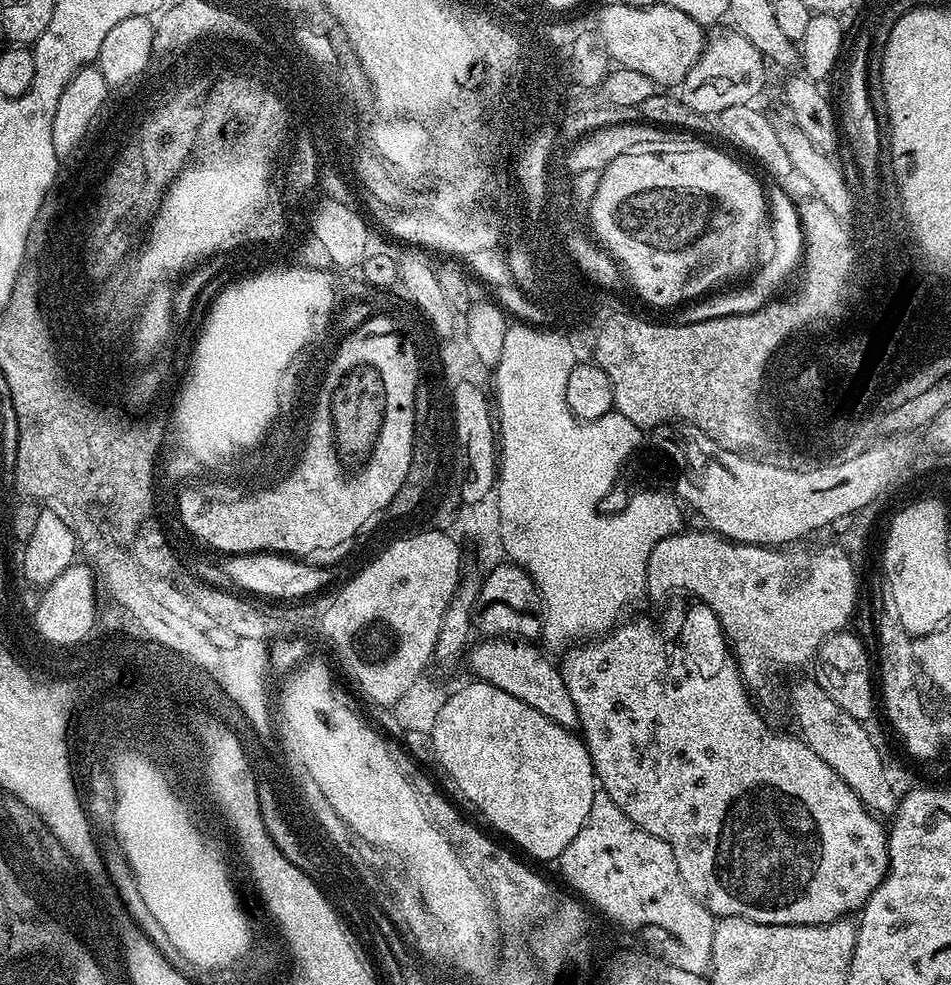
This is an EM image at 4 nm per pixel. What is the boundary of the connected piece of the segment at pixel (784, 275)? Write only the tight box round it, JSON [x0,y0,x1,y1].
[674,186,804,324]

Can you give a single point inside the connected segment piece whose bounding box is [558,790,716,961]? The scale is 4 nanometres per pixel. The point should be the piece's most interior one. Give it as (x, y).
(634, 871)

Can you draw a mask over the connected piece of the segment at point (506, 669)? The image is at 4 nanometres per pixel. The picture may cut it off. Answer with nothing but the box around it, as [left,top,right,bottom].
[471,638,579,729]

